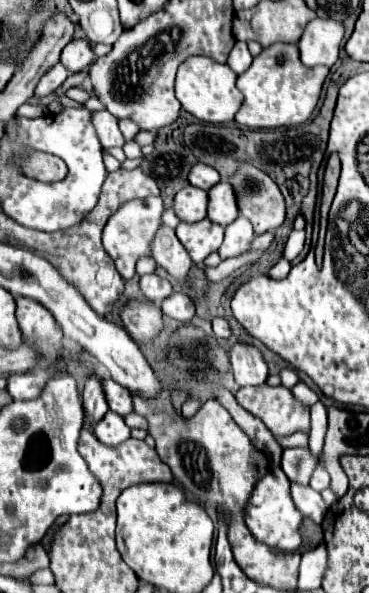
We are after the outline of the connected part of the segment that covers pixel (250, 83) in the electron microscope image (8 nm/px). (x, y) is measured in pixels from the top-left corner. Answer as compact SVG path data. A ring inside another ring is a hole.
M274 43L254 57L250 69L238 77L238 89L244 93L244 105L236 113L236 121L250 129L294 127L304 123L320 99L328 67L306 67L300 61L298 47L290 43Z

